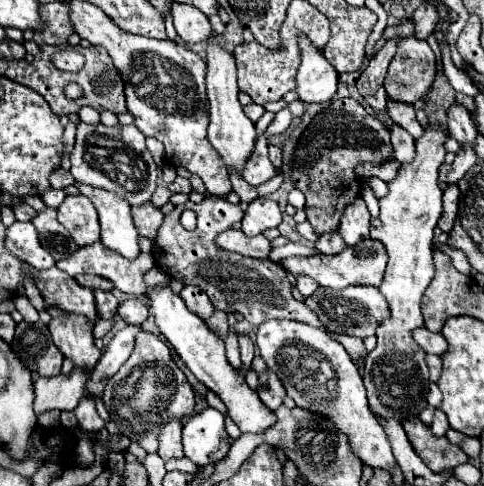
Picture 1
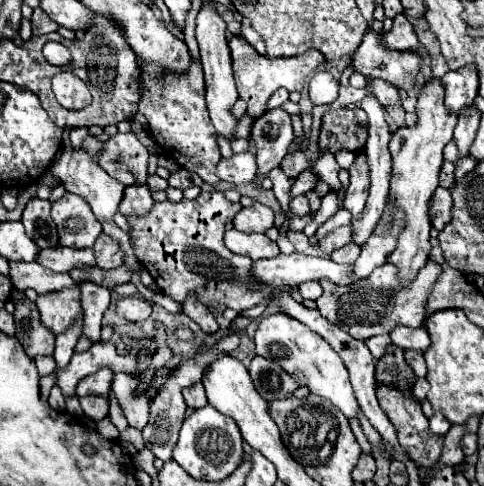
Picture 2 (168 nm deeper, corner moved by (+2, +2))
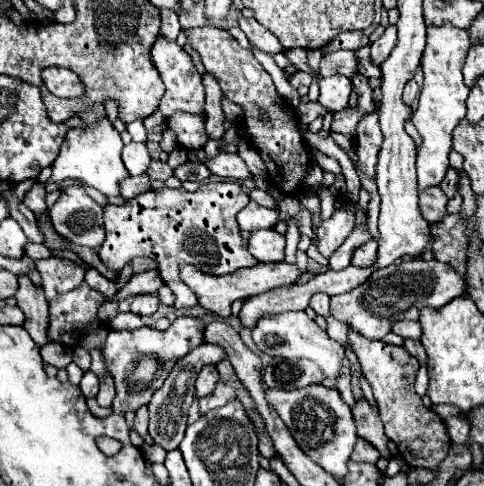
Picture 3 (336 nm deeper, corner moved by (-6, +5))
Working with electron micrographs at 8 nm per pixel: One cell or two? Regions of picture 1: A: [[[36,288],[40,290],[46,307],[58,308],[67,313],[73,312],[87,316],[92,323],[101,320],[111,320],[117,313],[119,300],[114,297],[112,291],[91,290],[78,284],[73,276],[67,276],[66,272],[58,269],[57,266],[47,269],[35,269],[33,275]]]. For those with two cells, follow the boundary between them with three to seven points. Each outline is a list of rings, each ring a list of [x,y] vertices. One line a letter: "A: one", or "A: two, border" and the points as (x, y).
A: two, border (93, 291), (95, 311), (99, 318)

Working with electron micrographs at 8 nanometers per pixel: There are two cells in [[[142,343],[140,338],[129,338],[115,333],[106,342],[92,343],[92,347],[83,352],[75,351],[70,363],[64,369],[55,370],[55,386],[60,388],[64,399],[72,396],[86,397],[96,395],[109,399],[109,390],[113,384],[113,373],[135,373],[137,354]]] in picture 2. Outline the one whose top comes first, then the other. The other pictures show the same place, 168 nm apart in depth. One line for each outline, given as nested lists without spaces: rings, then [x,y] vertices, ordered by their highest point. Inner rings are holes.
[[[115,333],[106,342],[92,343],[92,347],[83,352],[75,351],[72,354],[70,363],[66,365],[64,369],[55,370],[56,376],[55,386],[60,388],[60,391],[64,395],[64,399],[72,398],[76,395],[76,387],[84,377],[98,372],[98,370],[107,367],[111,369],[113,373],[135,373],[137,366],[137,354],[139,354],[139,347],[142,343],[140,338],[129,338],[129,336],[120,336]]]
[[[104,367],[94,374],[88,375],[81,379],[76,387],[78,397],[96,395],[109,399],[109,390],[113,384],[113,371]]]

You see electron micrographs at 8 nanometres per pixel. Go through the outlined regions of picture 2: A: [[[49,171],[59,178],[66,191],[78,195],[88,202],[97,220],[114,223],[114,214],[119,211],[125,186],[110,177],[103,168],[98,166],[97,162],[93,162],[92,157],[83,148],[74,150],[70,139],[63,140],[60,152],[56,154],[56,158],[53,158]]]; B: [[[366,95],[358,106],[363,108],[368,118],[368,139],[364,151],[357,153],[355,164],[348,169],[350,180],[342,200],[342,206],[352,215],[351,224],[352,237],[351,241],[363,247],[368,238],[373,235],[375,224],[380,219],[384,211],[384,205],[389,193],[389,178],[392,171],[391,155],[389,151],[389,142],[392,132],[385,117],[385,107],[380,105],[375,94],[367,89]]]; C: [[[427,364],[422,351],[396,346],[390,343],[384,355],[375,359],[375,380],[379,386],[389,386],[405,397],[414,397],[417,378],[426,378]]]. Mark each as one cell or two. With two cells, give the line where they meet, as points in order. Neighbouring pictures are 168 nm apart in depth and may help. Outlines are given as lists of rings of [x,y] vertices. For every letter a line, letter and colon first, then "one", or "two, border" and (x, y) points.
A: one
B: two, border (363, 151), (368, 167), (368, 193), (360, 217), (353, 220)
C: two, border (405, 351), (404, 355), (407, 363), (417, 377)

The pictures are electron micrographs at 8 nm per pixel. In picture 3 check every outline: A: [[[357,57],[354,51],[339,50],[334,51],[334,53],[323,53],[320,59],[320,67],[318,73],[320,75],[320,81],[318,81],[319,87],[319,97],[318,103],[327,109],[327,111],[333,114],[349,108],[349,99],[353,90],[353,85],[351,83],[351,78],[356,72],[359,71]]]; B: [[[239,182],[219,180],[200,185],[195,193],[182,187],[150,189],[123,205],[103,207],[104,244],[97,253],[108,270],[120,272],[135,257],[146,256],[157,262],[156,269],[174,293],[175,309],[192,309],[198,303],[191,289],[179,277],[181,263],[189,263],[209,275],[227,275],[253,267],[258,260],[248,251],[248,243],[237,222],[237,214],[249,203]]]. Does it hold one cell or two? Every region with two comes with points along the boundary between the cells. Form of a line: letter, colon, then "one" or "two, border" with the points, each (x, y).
A: two, border (321, 78), (336, 73), (350, 78)
B: one

